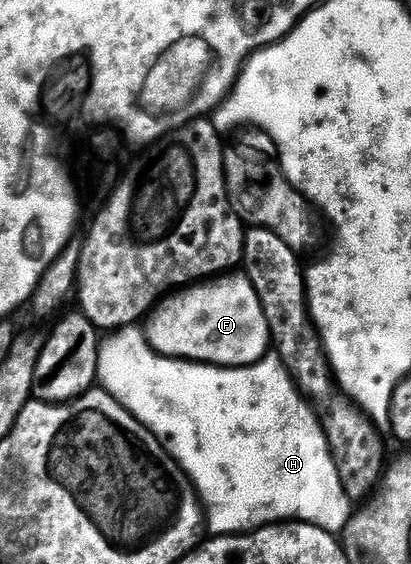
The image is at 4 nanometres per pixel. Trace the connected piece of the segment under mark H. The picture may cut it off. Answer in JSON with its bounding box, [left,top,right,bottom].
[98,327,354,535]

